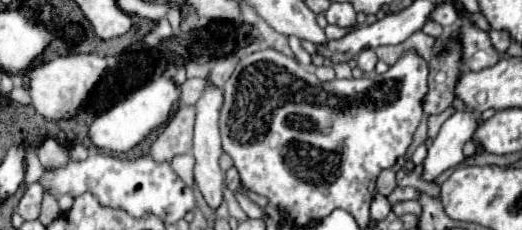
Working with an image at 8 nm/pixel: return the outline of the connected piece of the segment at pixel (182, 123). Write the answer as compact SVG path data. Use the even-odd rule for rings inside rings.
M180 105L174 119L164 127L160 137L150 147L150 157L158 163L170 161L174 155L190 153L192 149L192 127L194 127L194 107Z

